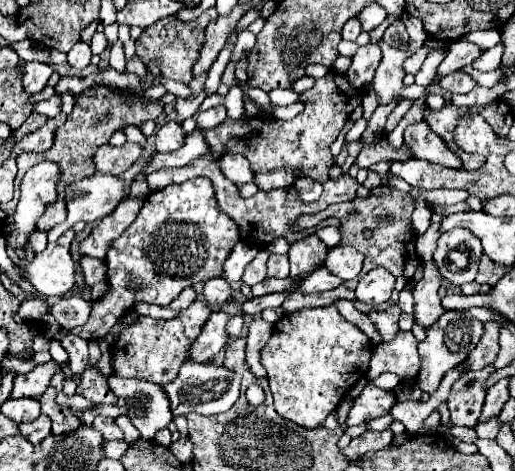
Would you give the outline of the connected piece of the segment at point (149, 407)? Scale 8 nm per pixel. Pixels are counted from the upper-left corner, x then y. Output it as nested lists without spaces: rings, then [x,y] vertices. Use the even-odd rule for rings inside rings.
[[[111,375],[109,387],[117,397],[125,399],[125,415],[139,429],[143,439],[151,439],[159,429],[165,429],[171,423],[173,415],[169,399],[165,399],[161,385],[149,383],[145,379],[121,379]]]

